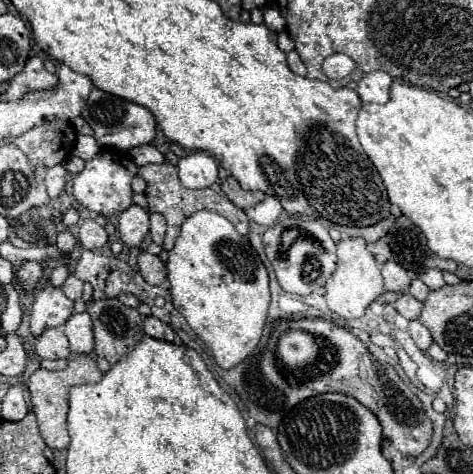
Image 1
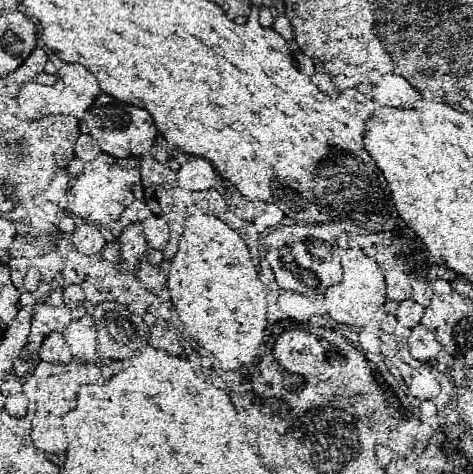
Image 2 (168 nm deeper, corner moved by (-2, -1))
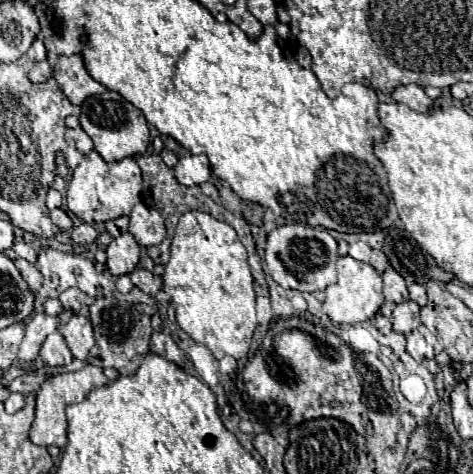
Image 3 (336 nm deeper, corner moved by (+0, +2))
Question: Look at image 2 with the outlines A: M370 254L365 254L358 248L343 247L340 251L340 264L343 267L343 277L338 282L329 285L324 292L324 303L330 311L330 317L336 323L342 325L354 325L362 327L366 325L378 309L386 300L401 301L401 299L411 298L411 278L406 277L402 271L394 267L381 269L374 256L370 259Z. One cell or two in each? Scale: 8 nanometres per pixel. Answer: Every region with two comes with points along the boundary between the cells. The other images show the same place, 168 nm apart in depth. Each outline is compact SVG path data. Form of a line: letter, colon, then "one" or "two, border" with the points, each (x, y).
A: two, border (384, 270), (386, 285), (387, 299)

